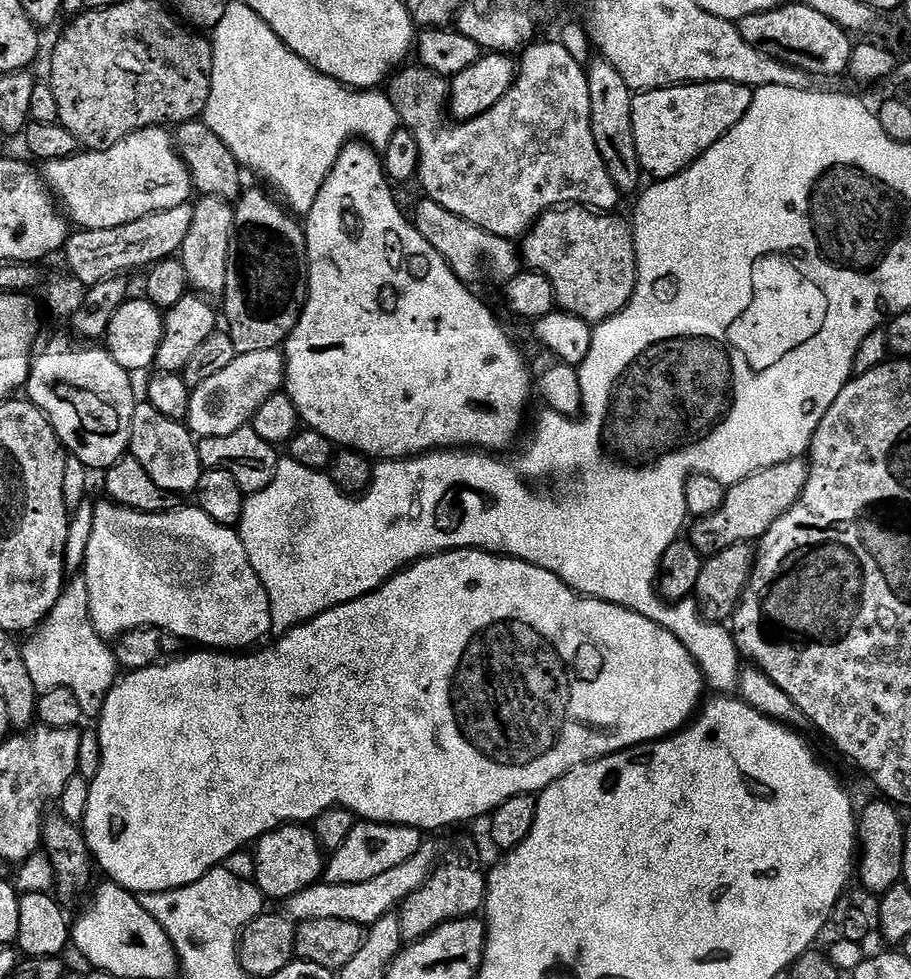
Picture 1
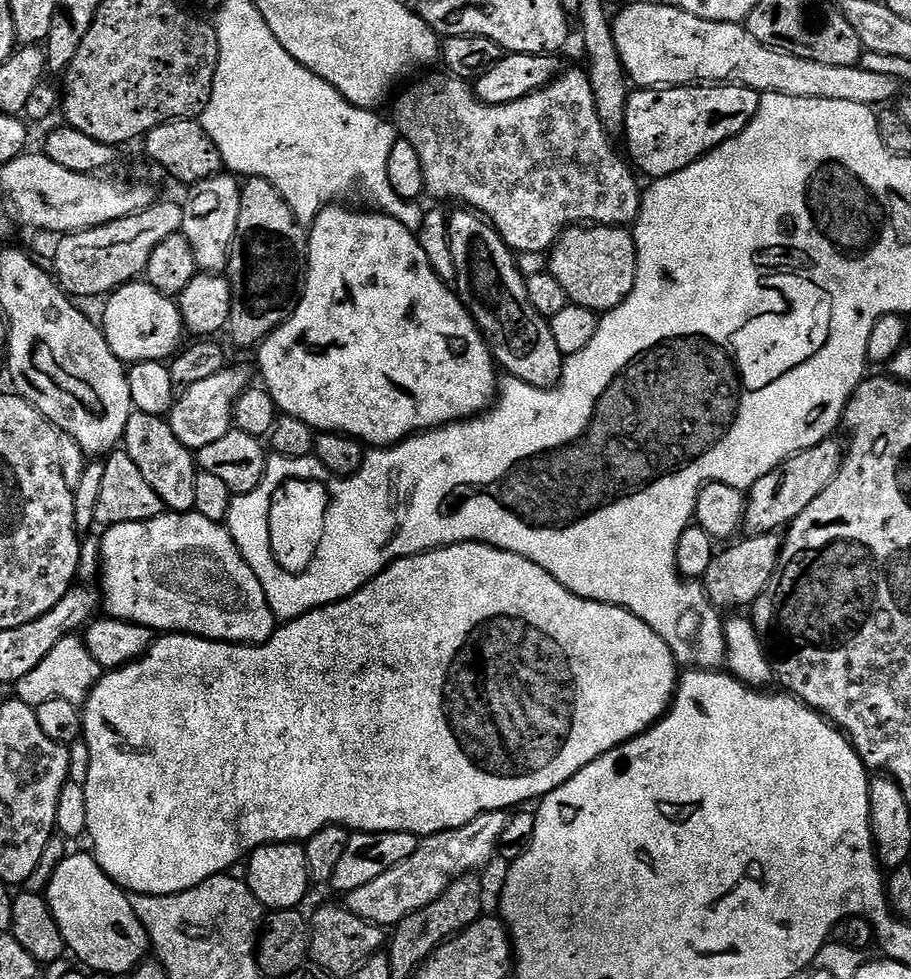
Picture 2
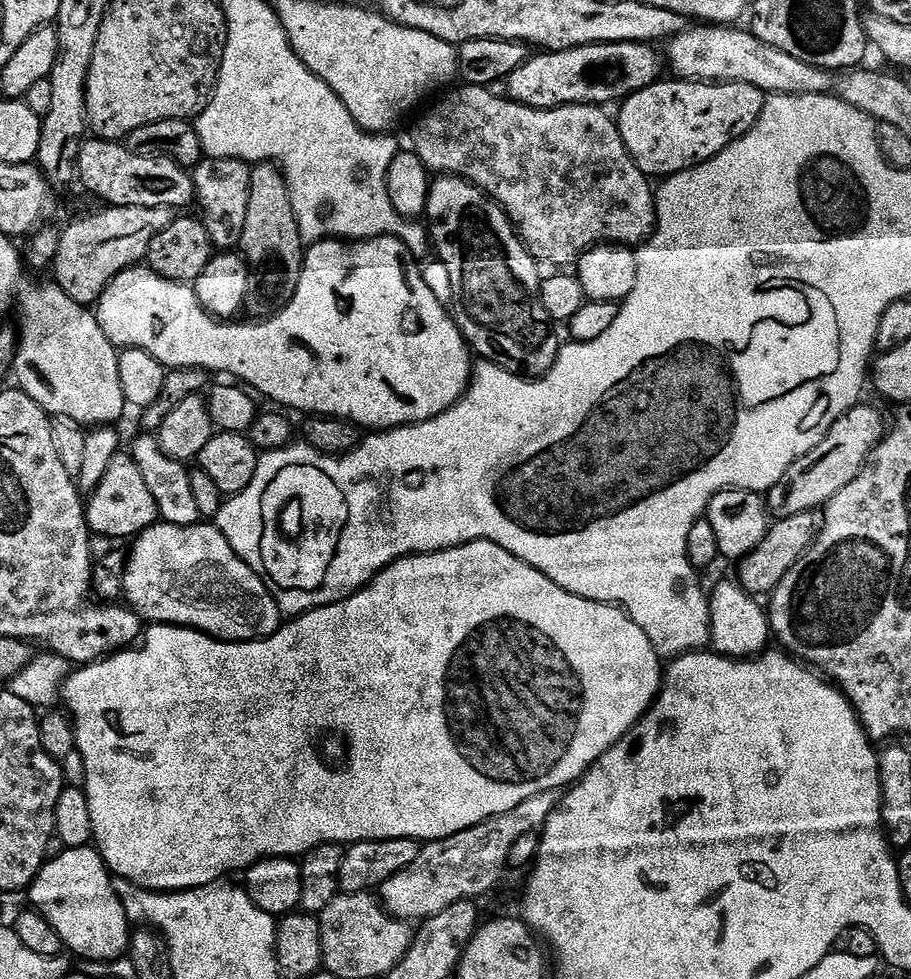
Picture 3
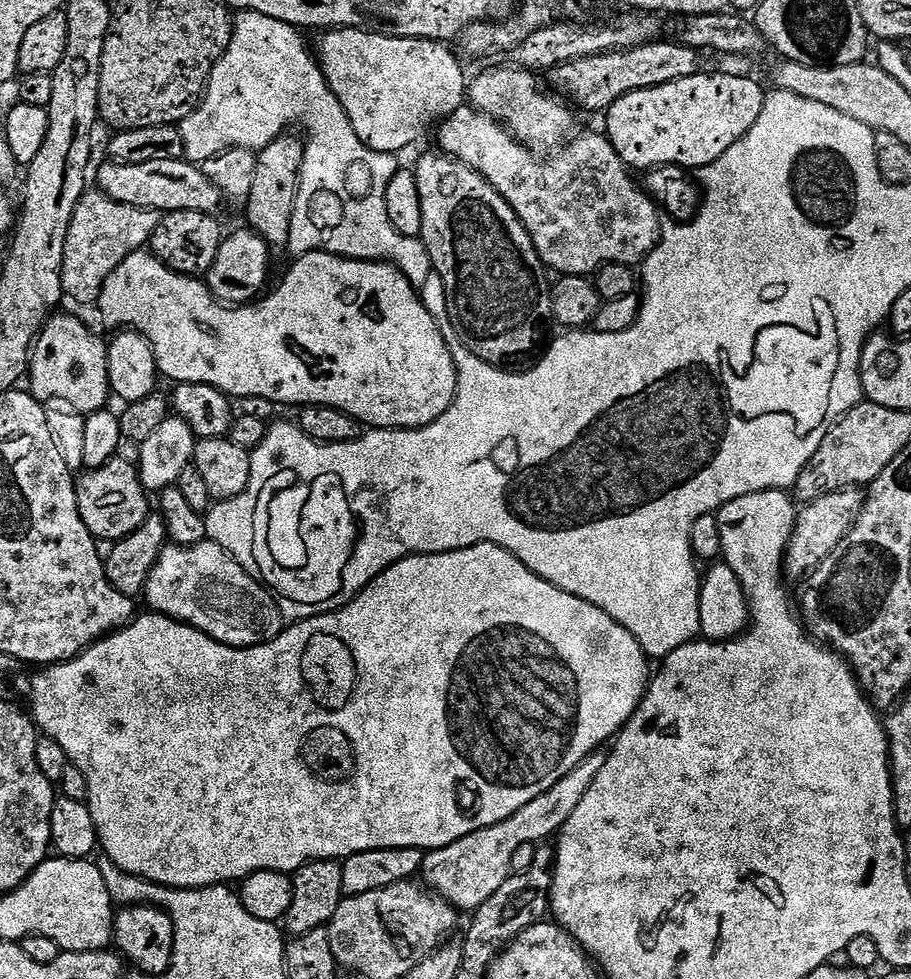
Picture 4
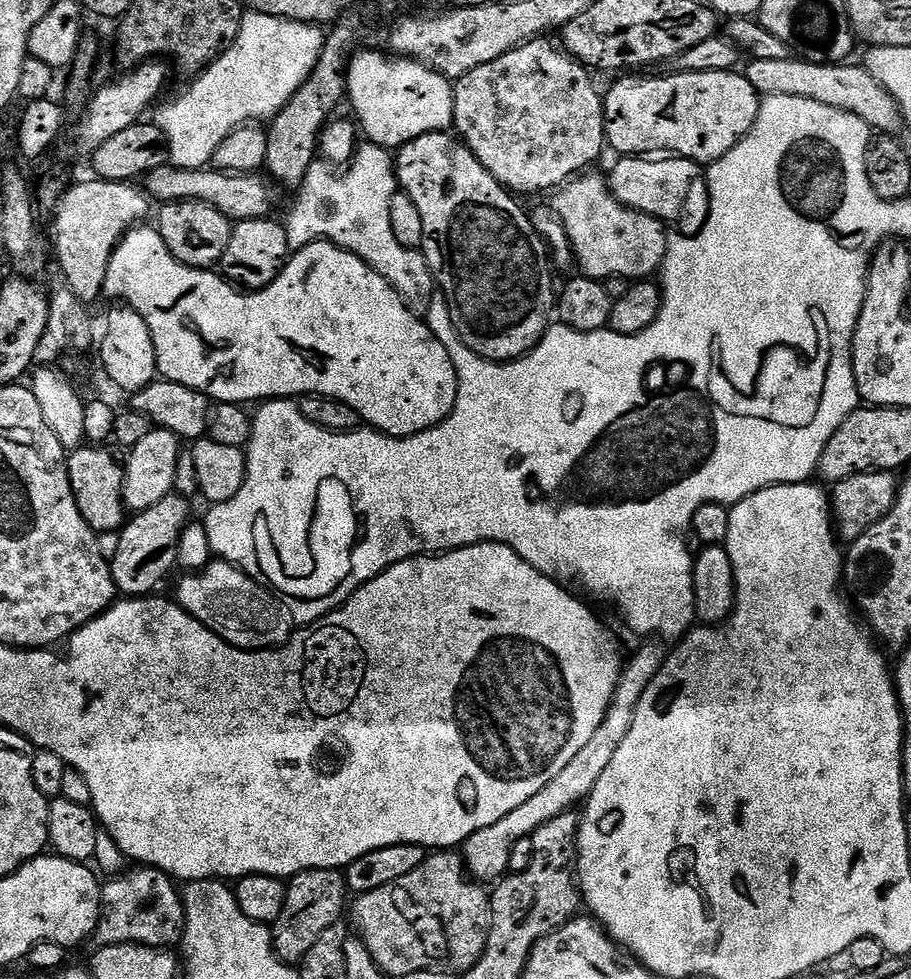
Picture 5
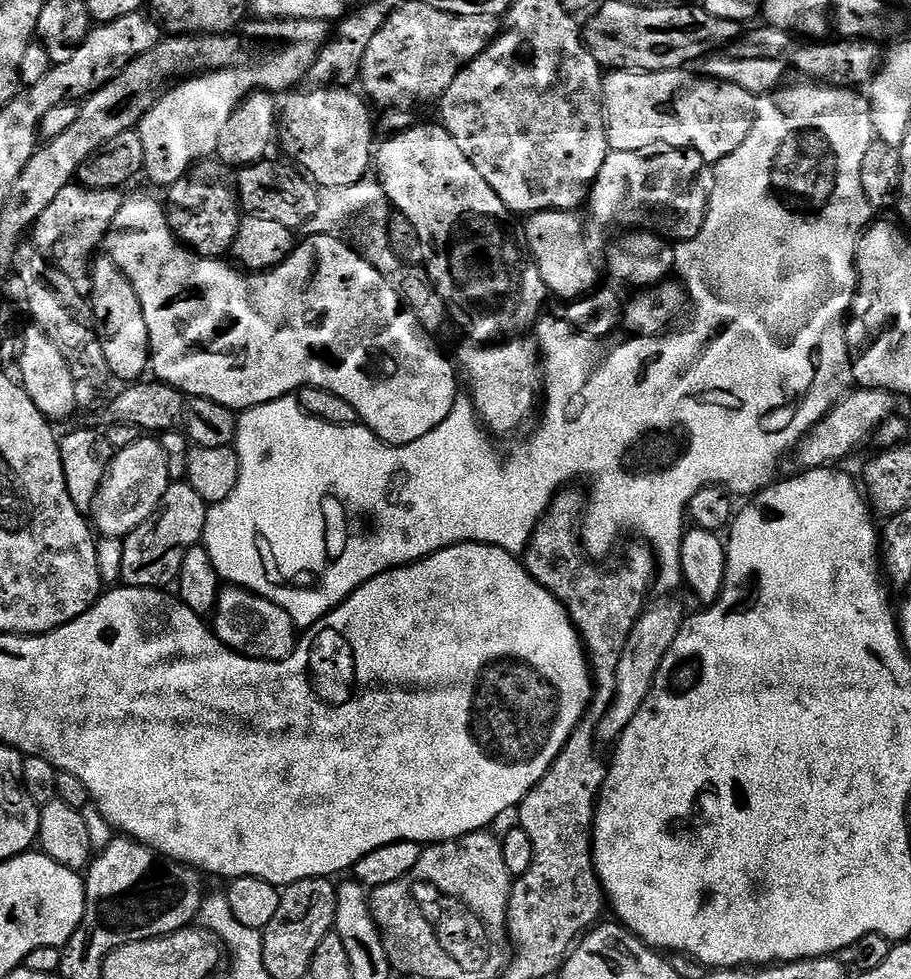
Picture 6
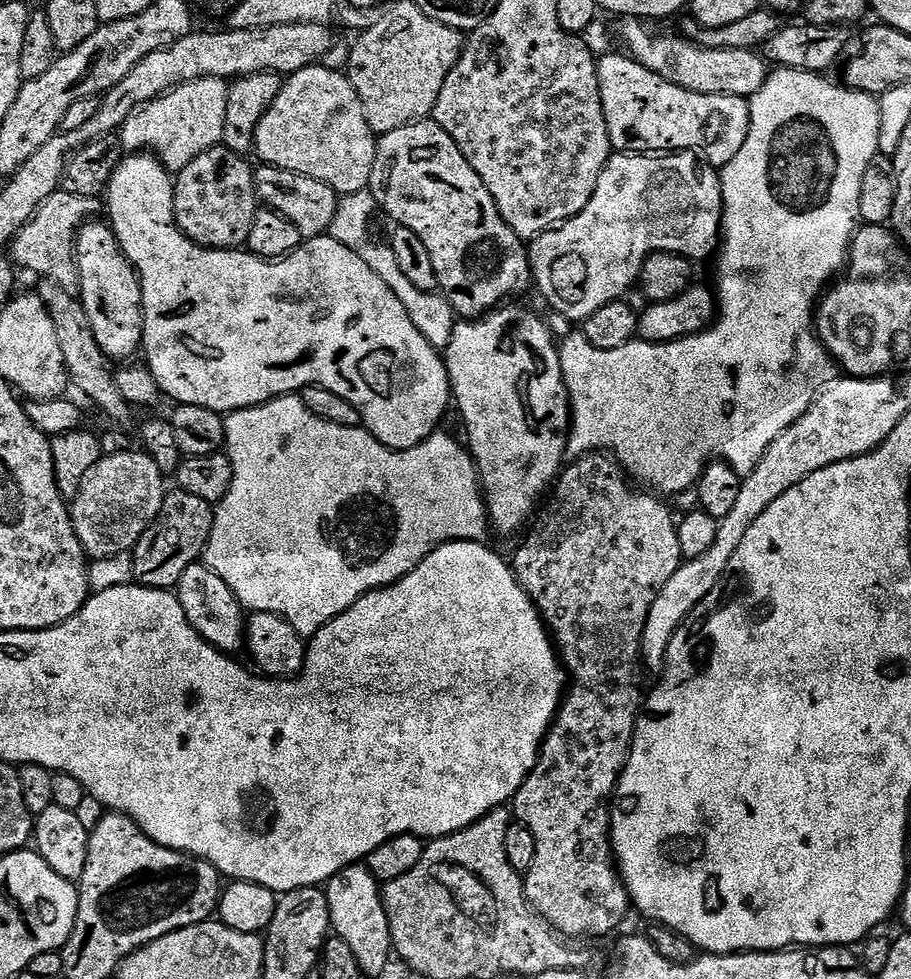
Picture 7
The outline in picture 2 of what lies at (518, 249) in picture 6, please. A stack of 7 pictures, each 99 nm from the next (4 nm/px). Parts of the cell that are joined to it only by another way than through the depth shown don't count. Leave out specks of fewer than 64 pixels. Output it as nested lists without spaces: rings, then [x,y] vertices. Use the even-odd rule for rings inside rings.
[[[456,210],[447,217],[449,249],[454,258],[454,269],[457,278],[454,283],[454,291],[466,306],[466,310],[472,316],[472,321],[480,327],[480,333],[488,343],[488,349],[492,352],[492,358],[501,369],[508,371],[507,375],[513,380],[521,380],[535,388],[554,388],[564,377],[564,361],[566,359],[561,352],[556,335],[552,333],[551,323],[534,306],[530,306],[530,298],[526,294],[526,279],[519,269],[517,253],[506,246],[506,242],[498,234],[498,230],[492,227],[483,216],[471,210]]]

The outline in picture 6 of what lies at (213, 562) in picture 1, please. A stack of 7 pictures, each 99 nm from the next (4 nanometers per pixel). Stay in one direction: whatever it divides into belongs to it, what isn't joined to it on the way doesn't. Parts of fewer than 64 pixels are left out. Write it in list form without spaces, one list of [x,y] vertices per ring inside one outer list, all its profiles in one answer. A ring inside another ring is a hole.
[[[225,587],[216,602],[214,619],[216,637],[227,648],[233,648],[244,656],[255,660],[285,660],[296,649],[298,629],[290,614],[286,614],[282,606],[253,592],[247,592],[245,588]]]

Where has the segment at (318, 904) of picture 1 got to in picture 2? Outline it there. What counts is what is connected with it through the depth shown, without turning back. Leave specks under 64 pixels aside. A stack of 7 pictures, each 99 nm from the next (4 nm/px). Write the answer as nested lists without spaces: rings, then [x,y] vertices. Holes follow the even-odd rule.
[[[507,811],[487,812],[461,828],[423,837],[418,850],[414,850],[406,862],[398,862],[394,870],[386,870],[386,874],[374,878],[374,882],[366,882],[366,886],[358,886],[358,890],[347,893],[346,907],[371,924],[400,924],[402,918],[433,904],[459,876],[479,873],[479,868],[486,867],[492,856],[494,860],[502,830],[506,830],[509,819]]]

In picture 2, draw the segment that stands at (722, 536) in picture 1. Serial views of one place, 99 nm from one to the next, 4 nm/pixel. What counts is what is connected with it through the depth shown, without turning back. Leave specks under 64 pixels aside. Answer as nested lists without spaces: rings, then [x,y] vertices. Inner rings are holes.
[[[829,438],[779,464],[770,470],[770,474],[766,474],[766,478],[758,478],[758,482],[754,482],[754,486],[746,492],[748,505],[743,531],[750,536],[761,536],[787,529],[792,520],[798,518],[798,514],[802,514],[802,510],[806,510],[806,506],[810,506],[810,502],[814,502],[814,498],[818,498],[818,494],[822,494],[830,482],[834,482],[844,461],[845,451],[841,441],[839,444],[836,438]]]

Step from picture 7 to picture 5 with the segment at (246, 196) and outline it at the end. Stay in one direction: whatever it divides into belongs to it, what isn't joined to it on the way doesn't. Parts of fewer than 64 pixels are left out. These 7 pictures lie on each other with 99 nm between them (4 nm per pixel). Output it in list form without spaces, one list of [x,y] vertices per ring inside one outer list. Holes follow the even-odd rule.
[[[176,200],[173,204],[160,204],[160,213],[156,216],[154,227],[159,232],[162,242],[166,242],[166,250],[174,254],[178,263],[191,268],[212,270],[217,267],[230,242],[233,221],[227,220],[214,206],[203,204],[197,200]]]

